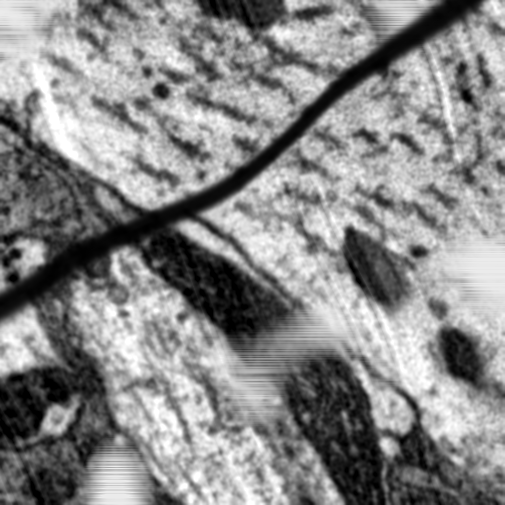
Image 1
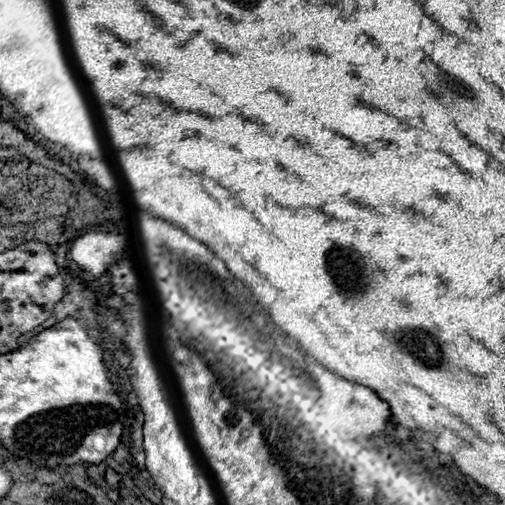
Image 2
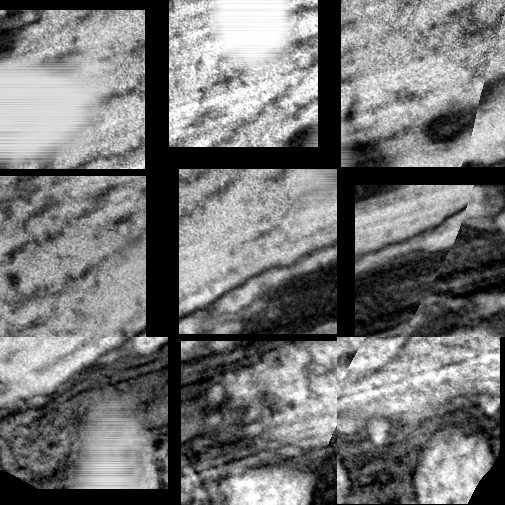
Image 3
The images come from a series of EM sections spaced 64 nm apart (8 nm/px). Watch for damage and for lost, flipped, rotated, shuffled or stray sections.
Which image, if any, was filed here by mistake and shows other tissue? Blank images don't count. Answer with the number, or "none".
none

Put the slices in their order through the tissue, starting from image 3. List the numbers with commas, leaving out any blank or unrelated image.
3, 1, 2

